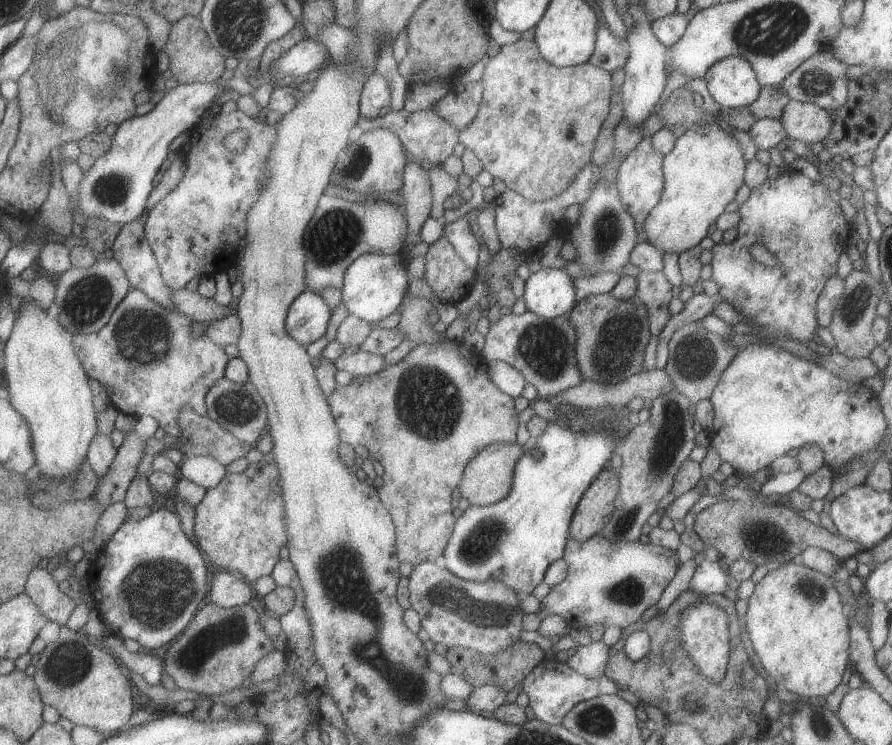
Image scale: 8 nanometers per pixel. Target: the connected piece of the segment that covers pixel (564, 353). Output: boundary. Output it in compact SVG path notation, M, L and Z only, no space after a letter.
M533 310L521 315L503 311L501 317L491 325L481 353L488 361L506 361L514 365L526 375L529 384L540 389L542 398L553 399L561 392L582 384L577 353L578 337L570 314L549 319Z

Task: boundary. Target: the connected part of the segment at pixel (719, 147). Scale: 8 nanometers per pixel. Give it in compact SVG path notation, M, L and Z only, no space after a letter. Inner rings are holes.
M710 117L688 126L686 132L677 138L674 150L663 156L665 187L660 202L646 217L644 240L656 245L663 253L674 251L680 254L698 245L708 236L710 226L717 222L717 218L725 212L726 206L735 200L738 188L745 183L747 162L738 140Z

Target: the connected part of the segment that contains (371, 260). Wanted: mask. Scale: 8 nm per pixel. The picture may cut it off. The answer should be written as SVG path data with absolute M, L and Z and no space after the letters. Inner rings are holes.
M370 253L361 256L349 268L343 288L344 304L350 309L351 314L376 324L392 316L396 310L402 310L414 279L408 272L410 261L403 253L399 255Z

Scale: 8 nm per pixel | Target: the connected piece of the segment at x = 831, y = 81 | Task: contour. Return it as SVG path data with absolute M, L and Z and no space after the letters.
M822 51L799 64L798 68L795 68L794 72L791 72L780 85L791 99L812 103L833 113L844 106L850 94L849 82L851 80L846 70L848 70L848 65L840 62L831 51Z

